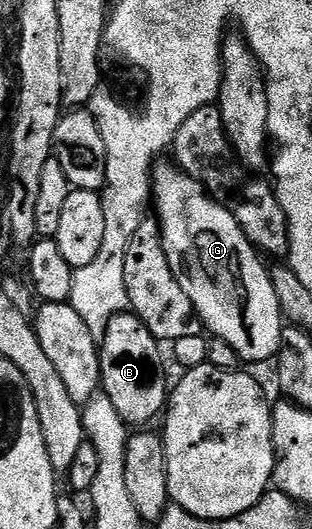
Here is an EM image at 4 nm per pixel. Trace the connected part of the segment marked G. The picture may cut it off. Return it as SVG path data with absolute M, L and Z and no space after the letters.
M158 164L151 174L151 193L155 198L155 216L161 227L161 238L165 247L167 261L171 267L171 271L175 275L175 279L179 279L179 287L183 287L183 291L187 295L187 299L191 299L193 309L201 316L201 324L206 330L210 329L213 337L223 339L227 343L231 343L231 347L235 347L235 351L239 351L242 362L249 361L269 361L272 362L276 358L277 353L281 349L281 331L283 328L283 318L281 308L279 307L279 299L275 299L275 287L269 278L269 269L260 261L258 250L254 249L253 244L247 239L247 235L241 229L240 223L237 222L237 216L234 215L228 204L222 203L212 196L208 189L198 178L182 173L176 164L169 165Z

